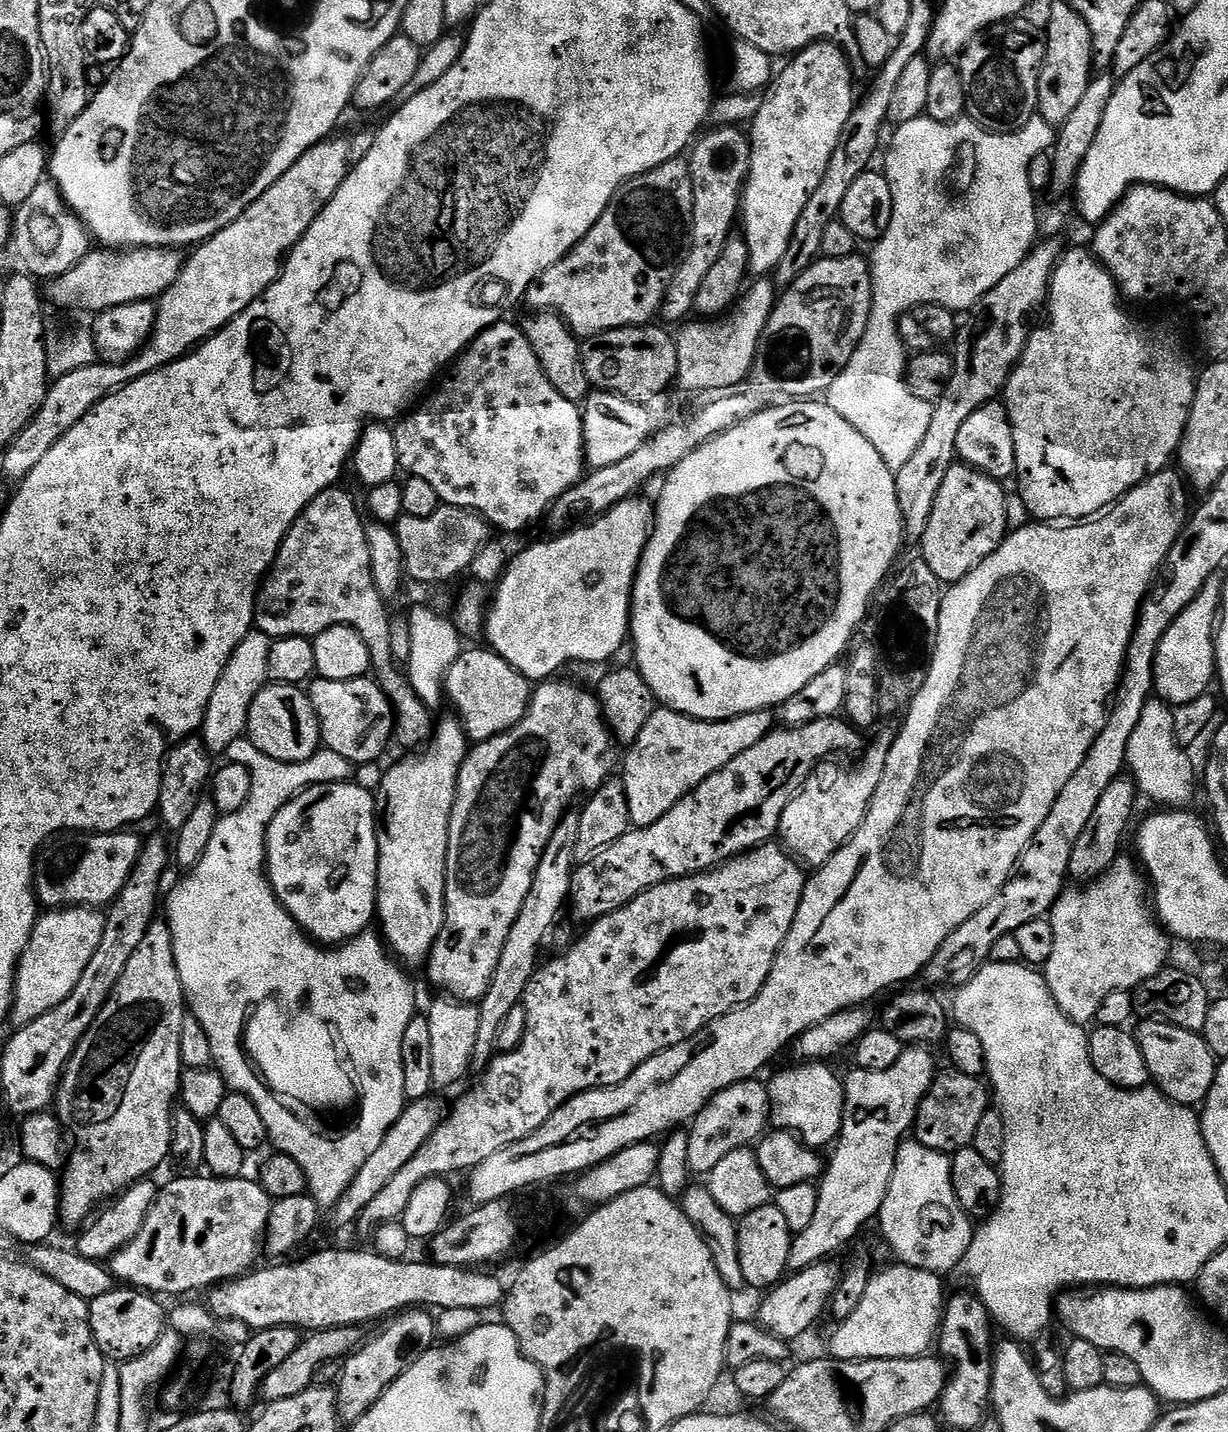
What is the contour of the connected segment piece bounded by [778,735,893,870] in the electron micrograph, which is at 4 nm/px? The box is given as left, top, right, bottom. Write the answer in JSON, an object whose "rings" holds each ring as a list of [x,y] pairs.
{"rings":[[[880,736],[863,749],[857,764],[847,768],[844,764],[820,762],[812,769],[796,797],[782,810],[778,840],[801,865],[815,870],[822,867],[835,852],[862,826],[870,802],[882,782],[886,758],[892,749],[893,737]]]}

